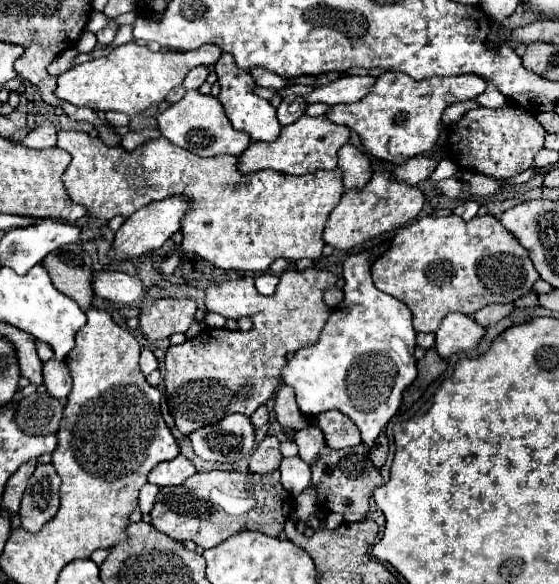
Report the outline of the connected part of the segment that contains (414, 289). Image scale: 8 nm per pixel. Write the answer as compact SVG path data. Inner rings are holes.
M457 215L417 219L393 237L389 251L373 263L371 275L377 289L403 301L411 309L415 331L425 333L435 333L447 313L459 311L463 315L473 315L489 303L513 303L531 293L533 283L539 279L527 249L491 215L477 215L469 223Z

